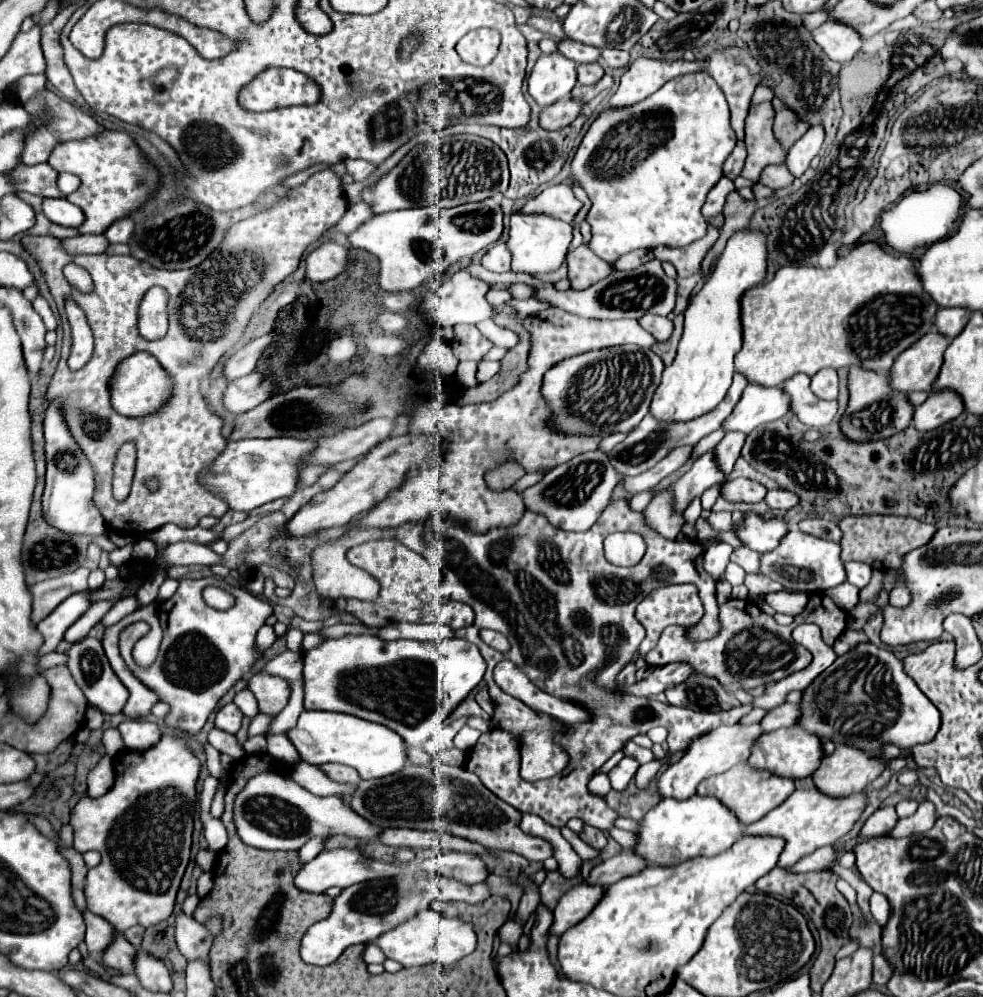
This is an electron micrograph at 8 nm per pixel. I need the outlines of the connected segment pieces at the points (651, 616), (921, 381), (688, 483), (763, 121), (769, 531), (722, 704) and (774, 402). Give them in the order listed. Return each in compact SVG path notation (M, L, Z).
M674 584L674 586L664 586L652 590L638 606L636 606L636 618L638 622L646 628L646 638L640 644L640 656L644 658L652 648L656 648L658 638L666 626L680 624L680 626L694 626L700 622L704 616L704 606L698 596L698 588L694 584Z
M936 330L922 336L896 358L890 370L890 386L900 392L930 392L936 376L940 374L940 364L944 362L948 344L950 340Z
M708 450L700 458L694 460L692 468L672 486L674 496L676 496L676 508L684 512L688 502L696 496L702 496L706 488L710 488L716 482L722 482L724 474L720 468L716 468L716 456L714 450Z
M762 102L756 106L752 104L746 118L748 158L742 170L742 178L752 180L754 184L760 180L760 174L768 164L786 162L786 150L772 132L772 118L774 108L770 102Z
M748 512L744 520L744 528L738 528L738 538L752 550L764 554L772 552L780 540L786 536L788 526L784 520L760 520L760 514Z
M694 672L684 684L670 688L666 694L668 702L674 706L684 706L690 710L730 710L738 706L740 702L734 698L732 692L728 692L718 680Z
M748 384L734 412L726 418L726 430L752 432L754 428L774 422L788 414L790 400L782 388L762 388L756 384Z

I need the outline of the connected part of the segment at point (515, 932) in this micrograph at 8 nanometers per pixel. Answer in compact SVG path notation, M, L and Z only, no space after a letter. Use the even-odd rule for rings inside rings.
M513 913L508 921L498 930L499 939L514 948L512 953L518 951L517 944L523 934L523 926L515 919L515 914Z

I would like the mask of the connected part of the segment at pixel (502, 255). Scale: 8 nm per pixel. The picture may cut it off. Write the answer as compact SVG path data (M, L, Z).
M504 242L494 244L482 258L482 266L492 272L508 272L512 264L512 254L508 252L508 246Z

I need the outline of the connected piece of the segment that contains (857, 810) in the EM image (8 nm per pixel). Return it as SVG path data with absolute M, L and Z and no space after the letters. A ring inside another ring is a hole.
M818 788L796 790L784 804L780 804L772 812L768 812L762 820L746 826L744 834L784 838L786 846L784 846L784 852L780 854L778 866L792 866L794 862L798 862L802 856L814 852L816 848L832 846L842 836L846 836L852 830L852 826L858 822L858 818L862 816L866 804L868 804L866 790L850 794L850 796L842 796L842 798L826 796Z

